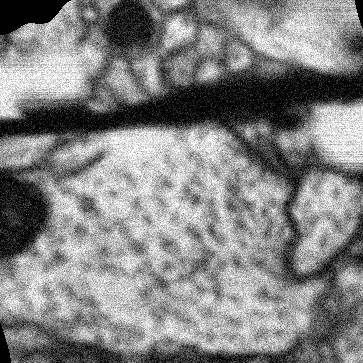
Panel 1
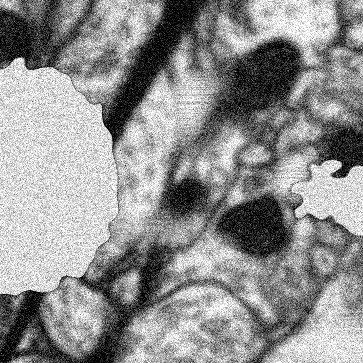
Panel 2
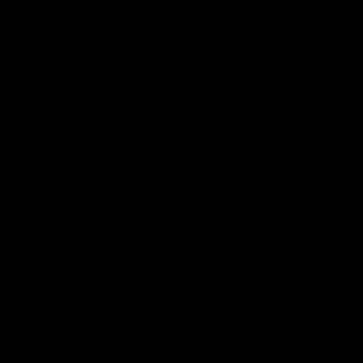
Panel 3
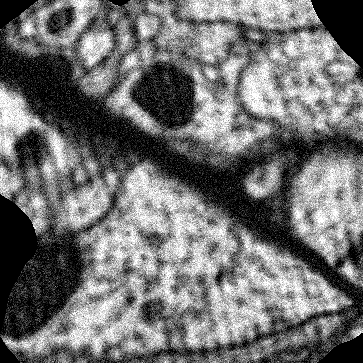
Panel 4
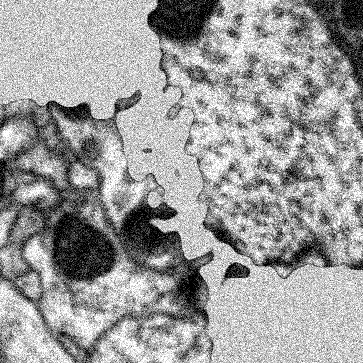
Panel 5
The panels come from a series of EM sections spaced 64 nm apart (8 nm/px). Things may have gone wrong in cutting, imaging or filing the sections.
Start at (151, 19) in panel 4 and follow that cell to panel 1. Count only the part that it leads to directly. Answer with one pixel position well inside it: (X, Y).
(238, 56)

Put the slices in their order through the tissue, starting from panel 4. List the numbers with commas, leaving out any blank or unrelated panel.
4, 2, 1, 5

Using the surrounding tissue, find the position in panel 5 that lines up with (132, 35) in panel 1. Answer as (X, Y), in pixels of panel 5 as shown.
(0, 183)

